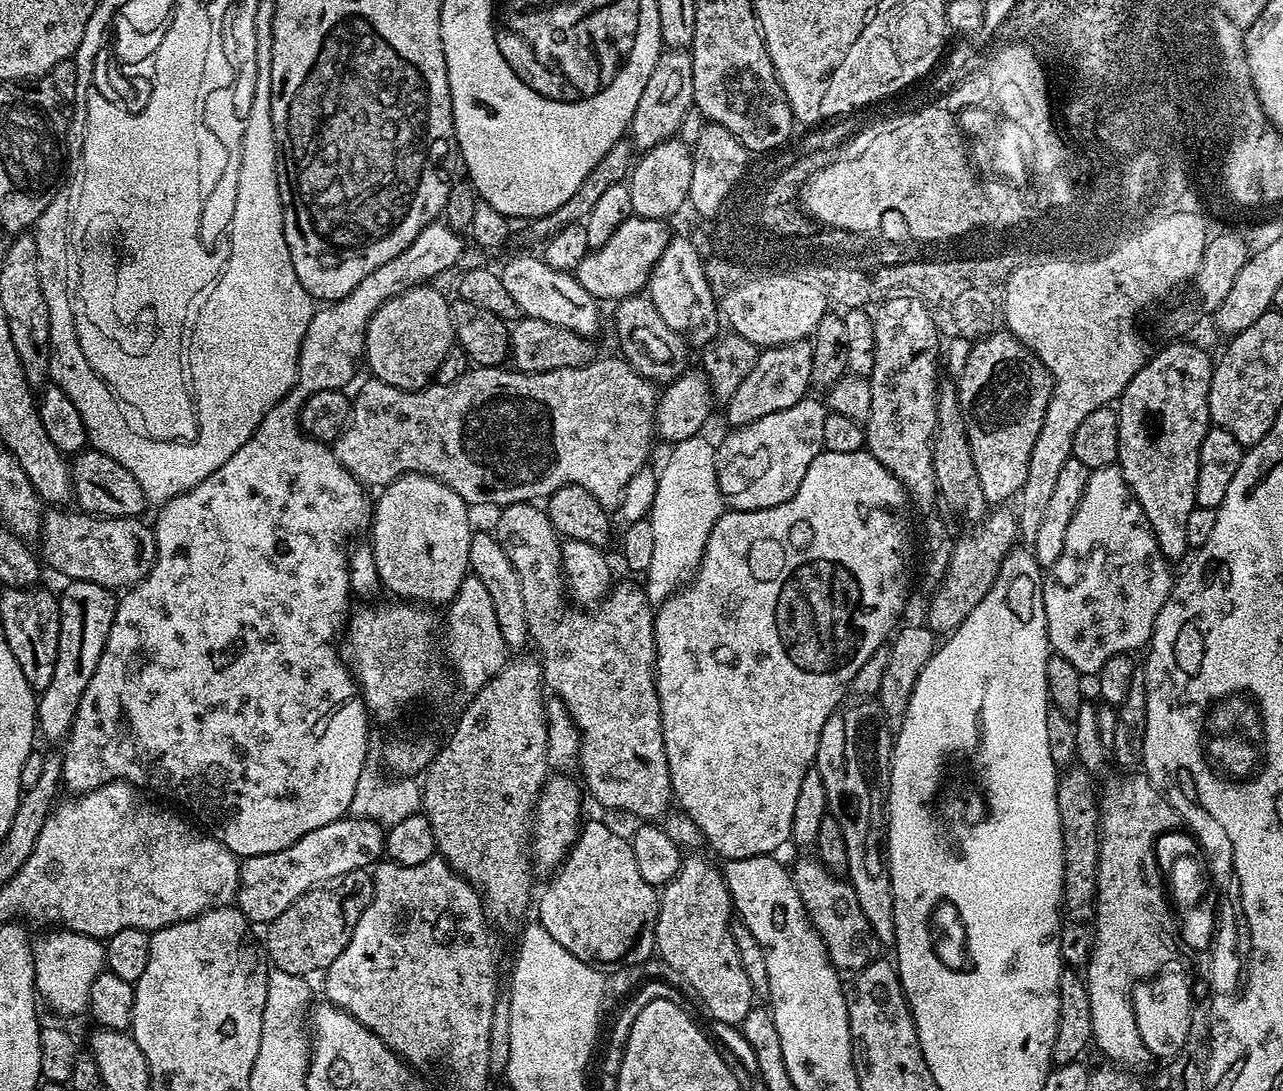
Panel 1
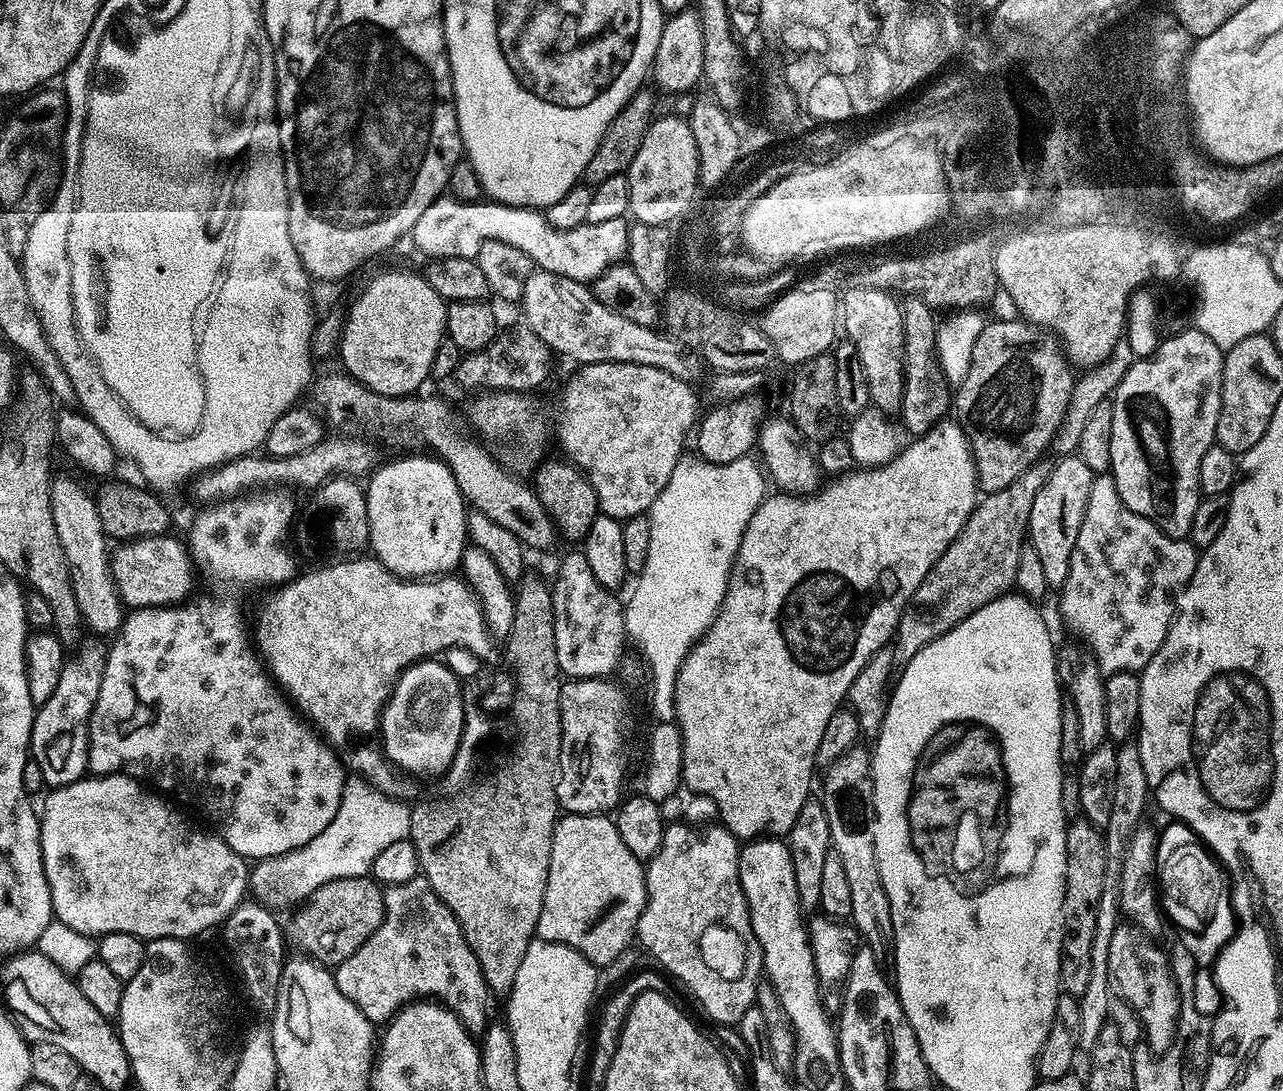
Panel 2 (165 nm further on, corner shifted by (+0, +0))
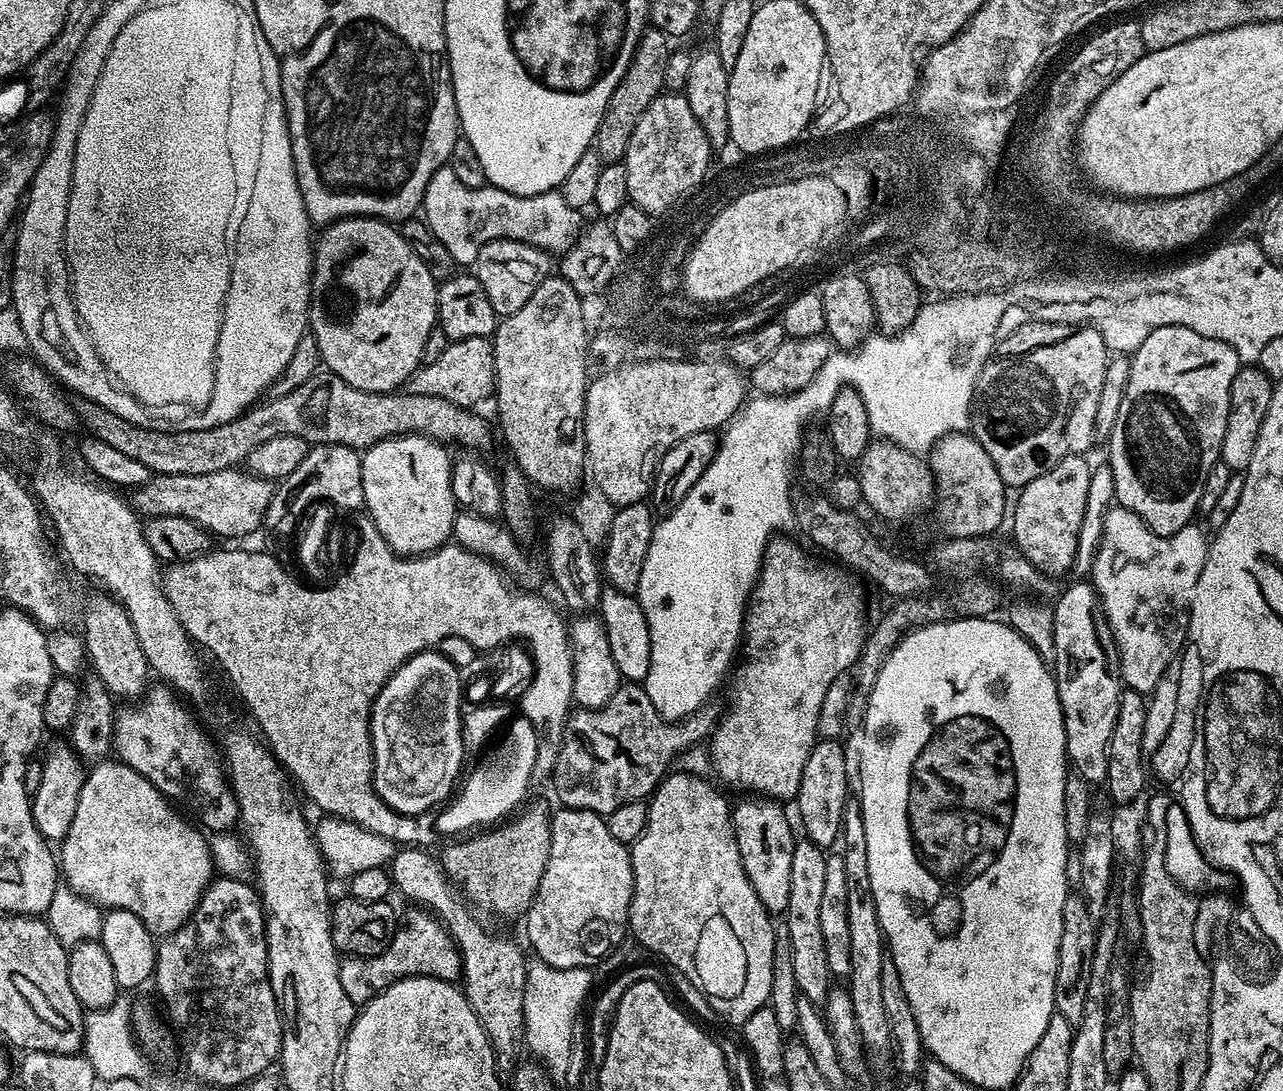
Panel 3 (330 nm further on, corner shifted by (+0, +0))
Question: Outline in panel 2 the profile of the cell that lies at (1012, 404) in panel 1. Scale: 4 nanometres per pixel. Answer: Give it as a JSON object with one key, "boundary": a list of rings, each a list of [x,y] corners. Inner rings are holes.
{"boundary":[[[1015,319],[985,323],[974,342],[970,370],[954,392],[954,416],[972,448],[978,488],[984,494],[1009,486],[1045,455],[1048,443],[1055,441],[1062,426],[1074,383],[1074,368],[1059,336],[1039,324]]]}

